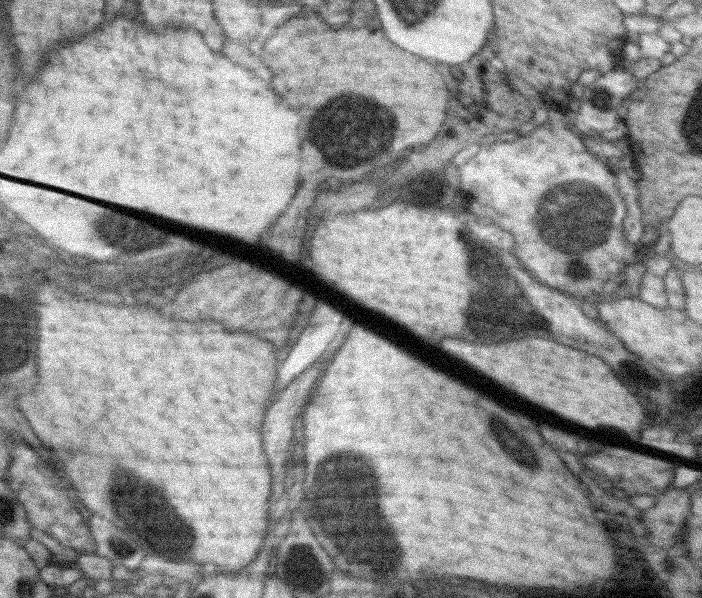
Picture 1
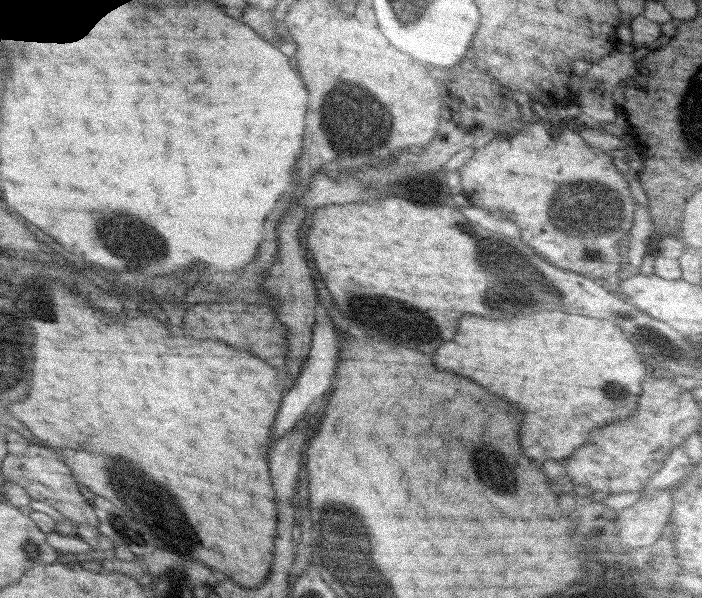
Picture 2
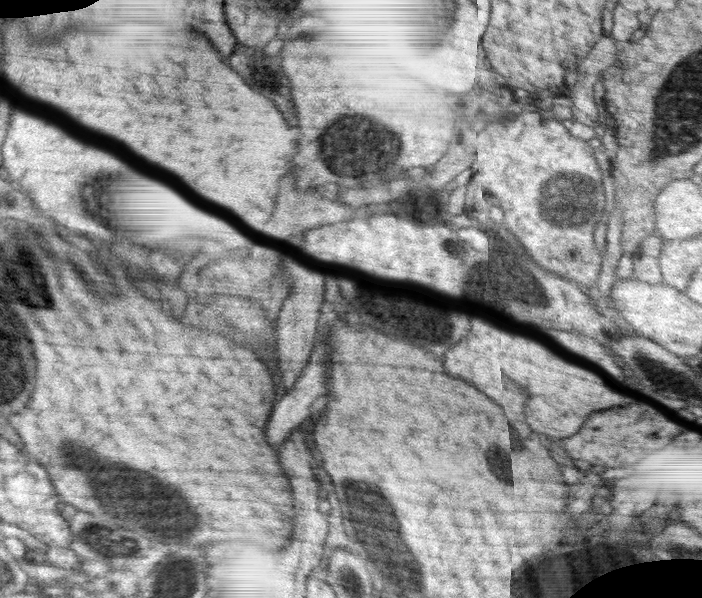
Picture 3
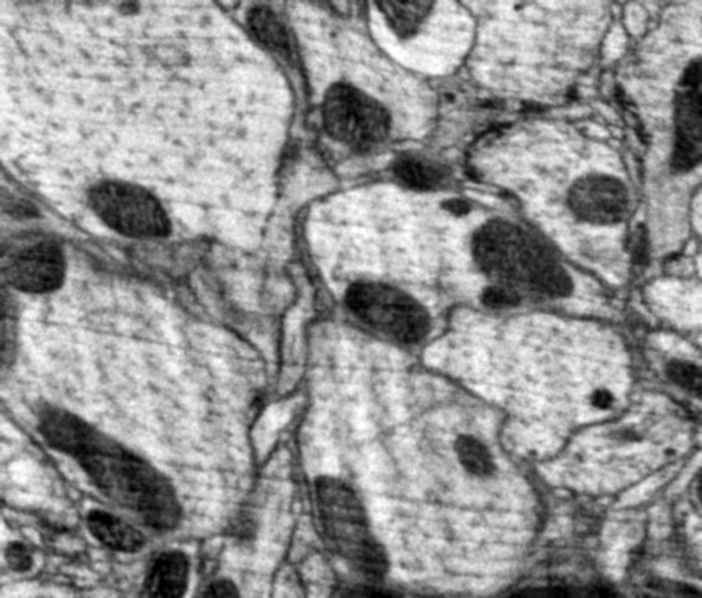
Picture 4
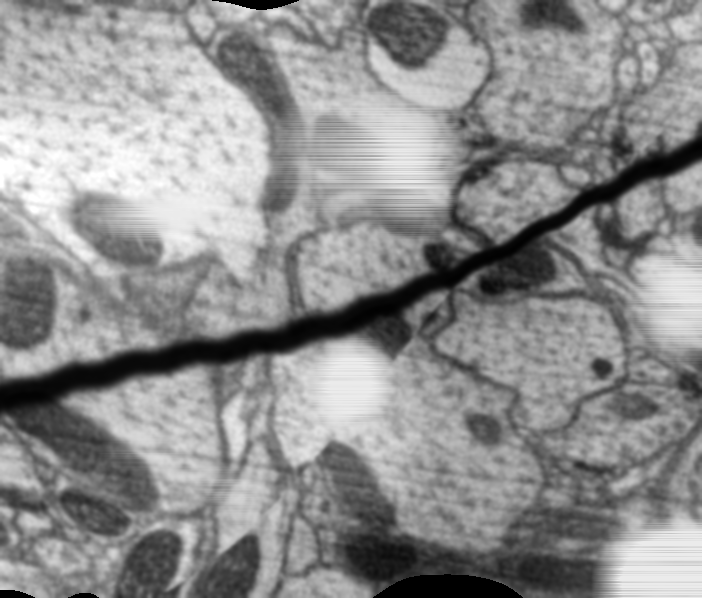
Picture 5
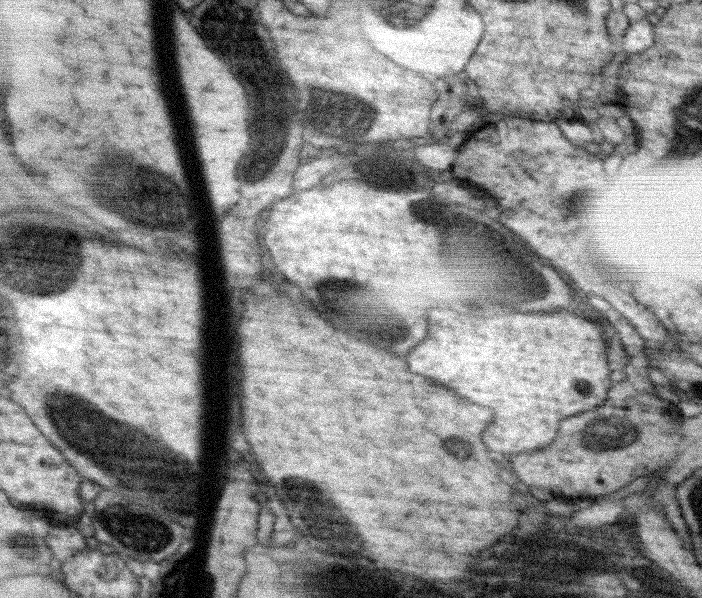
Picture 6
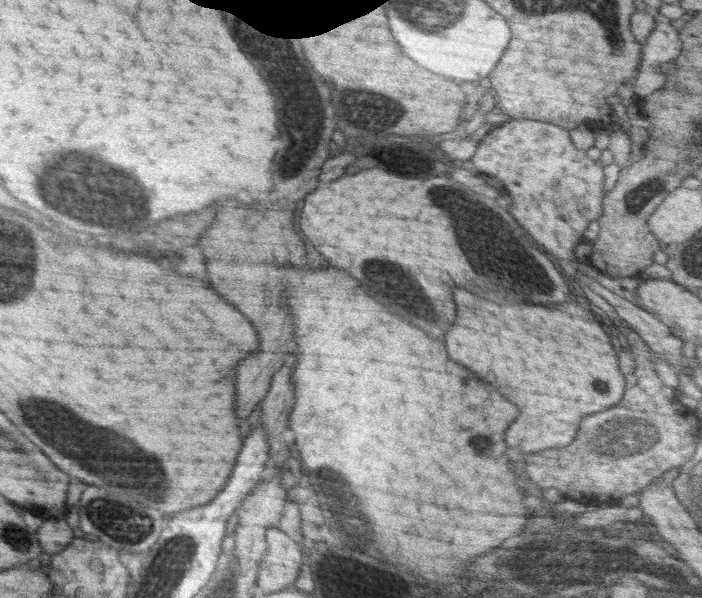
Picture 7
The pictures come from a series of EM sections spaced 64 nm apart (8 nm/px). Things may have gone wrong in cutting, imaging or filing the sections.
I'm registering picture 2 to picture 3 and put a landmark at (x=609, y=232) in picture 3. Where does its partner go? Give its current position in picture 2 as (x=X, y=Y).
(x=630, y=238)

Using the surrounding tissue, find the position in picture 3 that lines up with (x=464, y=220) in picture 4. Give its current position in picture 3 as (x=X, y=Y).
(x=453, y=261)

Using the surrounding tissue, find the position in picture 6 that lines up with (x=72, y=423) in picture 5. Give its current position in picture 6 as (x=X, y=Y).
(x=129, y=442)

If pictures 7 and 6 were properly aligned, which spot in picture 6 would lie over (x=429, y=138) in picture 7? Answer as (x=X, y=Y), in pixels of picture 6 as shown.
(x=405, y=144)

